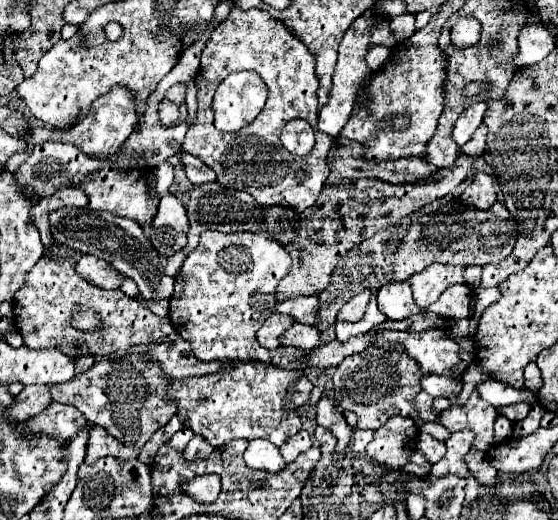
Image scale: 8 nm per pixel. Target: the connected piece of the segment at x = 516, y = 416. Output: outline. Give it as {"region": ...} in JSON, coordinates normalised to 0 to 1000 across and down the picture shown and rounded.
{"region":[[[930,773],[930,777],[916,777],[916,781],[905,781],[905,785],[894,785],[894,796],[901,796],[905,804],[912,804],[916,812],[930,812],[944,800],[948,792],[948,781]]]}

